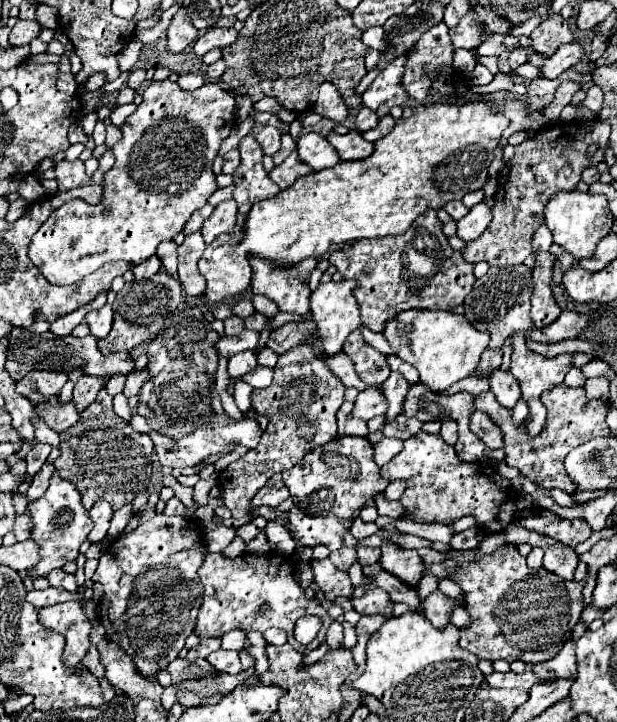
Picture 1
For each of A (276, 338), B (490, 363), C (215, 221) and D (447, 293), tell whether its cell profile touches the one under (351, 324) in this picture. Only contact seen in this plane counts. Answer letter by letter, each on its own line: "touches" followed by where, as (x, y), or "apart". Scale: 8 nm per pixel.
A: touches (314, 326)
B: apart
C: apart
D: touches (354, 297)

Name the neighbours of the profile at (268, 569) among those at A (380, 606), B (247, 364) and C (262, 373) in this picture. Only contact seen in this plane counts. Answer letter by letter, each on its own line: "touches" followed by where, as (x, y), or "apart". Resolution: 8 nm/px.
A: apart
B: apart
C: apart

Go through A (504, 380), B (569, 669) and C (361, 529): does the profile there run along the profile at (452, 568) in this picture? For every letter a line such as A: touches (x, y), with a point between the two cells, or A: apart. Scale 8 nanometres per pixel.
A: apart
B: touches (560, 649)
C: apart

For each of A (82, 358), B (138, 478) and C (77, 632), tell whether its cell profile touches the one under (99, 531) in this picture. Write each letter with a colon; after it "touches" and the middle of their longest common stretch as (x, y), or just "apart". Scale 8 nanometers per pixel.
A: apart
B: touches (104, 500)
C: apart

